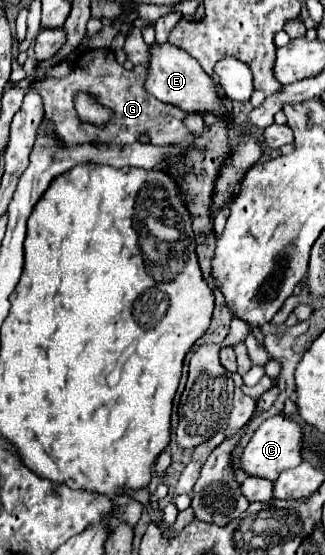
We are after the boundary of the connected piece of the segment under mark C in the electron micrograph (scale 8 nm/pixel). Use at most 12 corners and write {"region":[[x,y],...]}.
{"region":[[260,424],[240,454],[248,476],[274,482],[302,462],[302,428]]}

